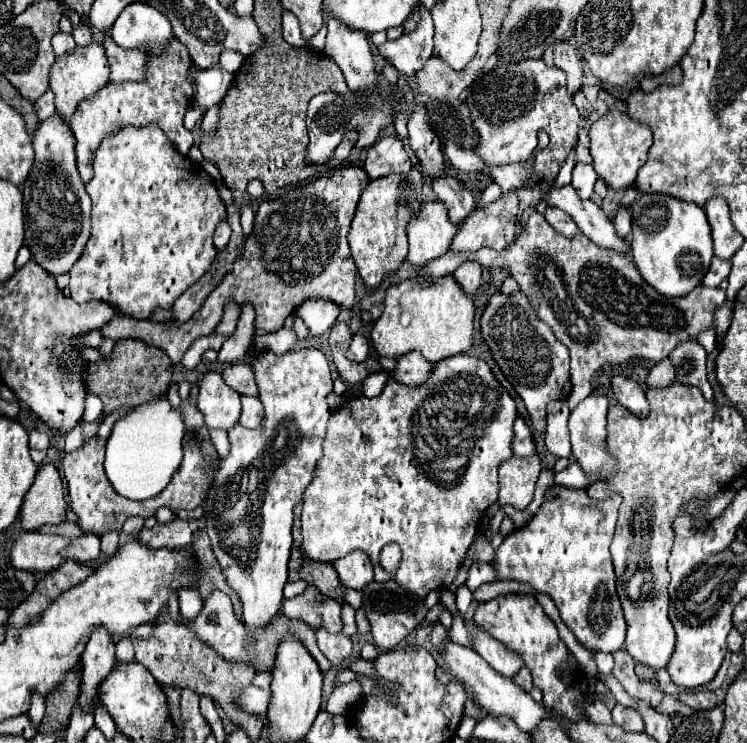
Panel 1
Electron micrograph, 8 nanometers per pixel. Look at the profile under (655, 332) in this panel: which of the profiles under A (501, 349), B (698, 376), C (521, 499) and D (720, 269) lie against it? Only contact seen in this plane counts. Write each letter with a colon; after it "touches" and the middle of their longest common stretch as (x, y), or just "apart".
A: touches (555, 337)
B: touches (682, 343)
C: apart
D: touches (708, 286)

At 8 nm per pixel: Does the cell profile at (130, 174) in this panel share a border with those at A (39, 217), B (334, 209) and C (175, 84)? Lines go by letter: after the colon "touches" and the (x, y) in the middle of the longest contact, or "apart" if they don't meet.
A: touches (90, 226)
B: touches (132, 317)
C: touches (136, 126)

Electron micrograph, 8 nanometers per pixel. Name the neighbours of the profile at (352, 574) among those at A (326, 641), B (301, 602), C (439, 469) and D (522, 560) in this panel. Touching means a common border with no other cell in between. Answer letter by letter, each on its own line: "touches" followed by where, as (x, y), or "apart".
A: apart
B: apart
C: touches (365, 553)
D: apart

